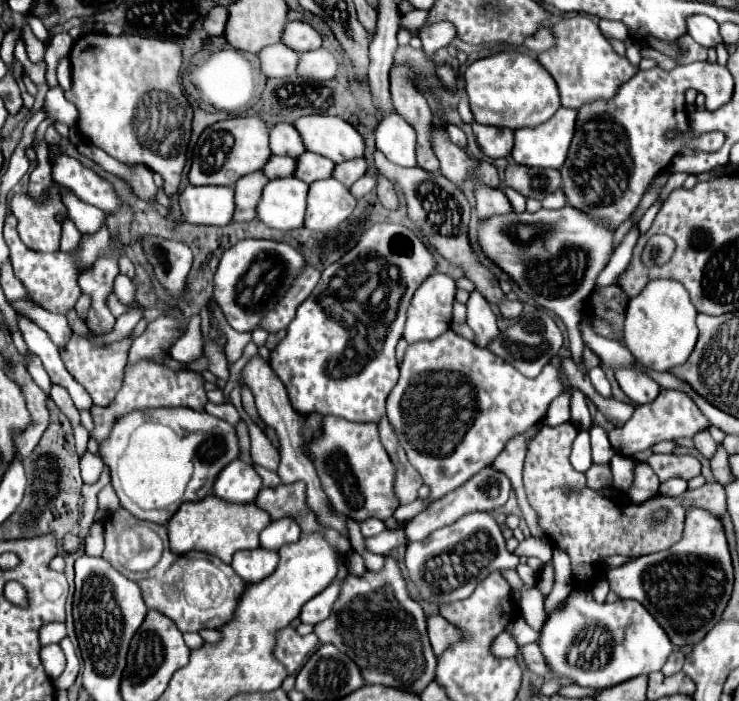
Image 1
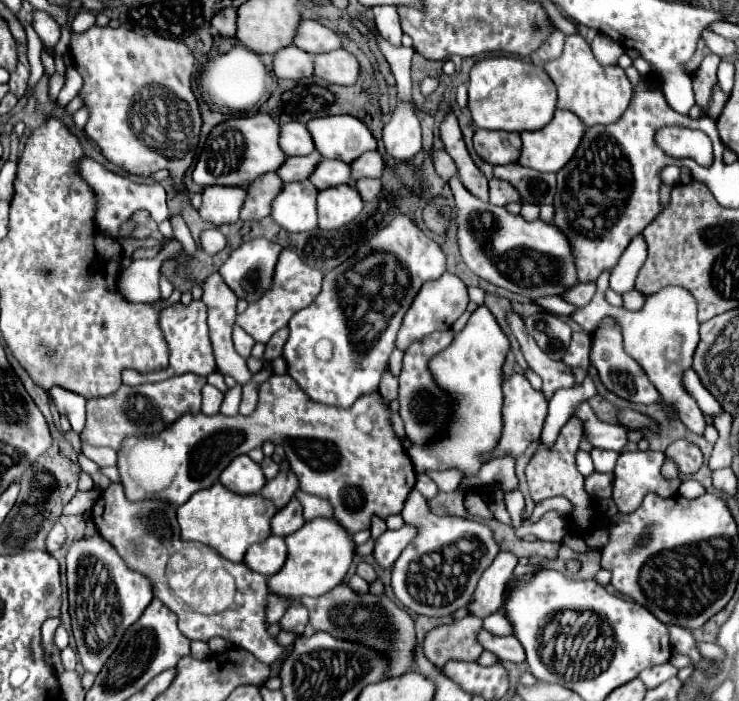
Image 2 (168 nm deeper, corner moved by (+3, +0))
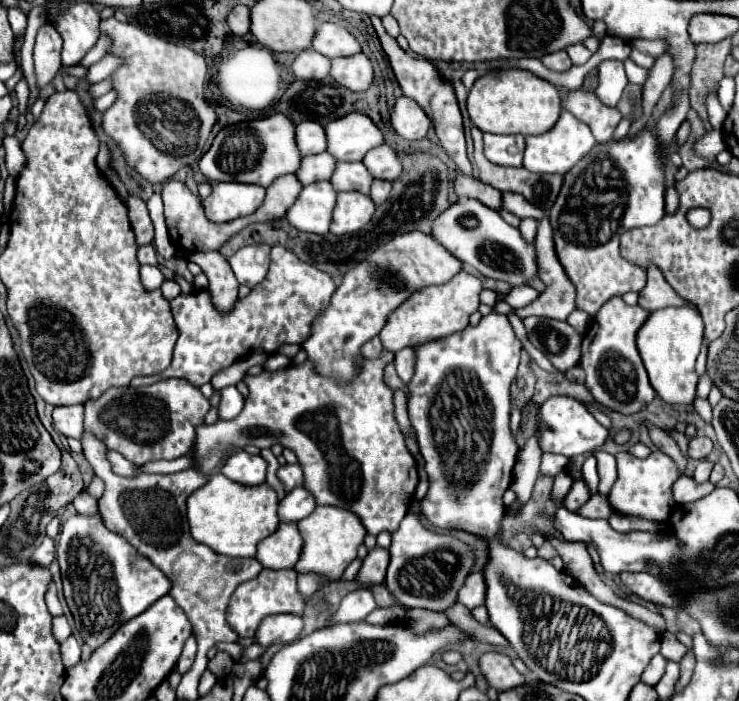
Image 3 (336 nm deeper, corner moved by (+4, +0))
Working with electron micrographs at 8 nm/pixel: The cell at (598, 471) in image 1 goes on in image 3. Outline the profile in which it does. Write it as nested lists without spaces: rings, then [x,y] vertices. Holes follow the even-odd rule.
[[[584,479],[574,481],[570,493],[568,493],[566,499],[564,499],[564,507],[570,509],[570,511],[576,511],[582,503],[586,503],[586,501],[590,499],[590,495],[592,495],[592,493],[590,493],[590,487],[584,483]]]

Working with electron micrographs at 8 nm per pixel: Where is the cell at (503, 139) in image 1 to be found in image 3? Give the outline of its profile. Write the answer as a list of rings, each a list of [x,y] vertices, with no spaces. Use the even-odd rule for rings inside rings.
[[[484,133],[484,155],[496,165],[522,167],[524,137],[522,135],[492,135]],[[502,161],[502,163],[500,163]],[[508,161],[508,163],[504,163]]]

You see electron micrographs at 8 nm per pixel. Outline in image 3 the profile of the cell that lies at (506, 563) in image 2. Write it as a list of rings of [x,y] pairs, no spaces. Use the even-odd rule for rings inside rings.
[[[474,571],[466,577],[466,583],[458,593],[458,601],[468,609],[476,609],[486,603],[486,581],[482,579],[482,571]]]

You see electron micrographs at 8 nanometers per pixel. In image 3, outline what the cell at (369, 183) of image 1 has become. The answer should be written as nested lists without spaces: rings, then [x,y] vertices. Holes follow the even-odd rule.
[[[374,179],[374,185],[370,187],[370,193],[368,193],[368,195],[370,195],[370,199],[372,199],[376,205],[380,205],[380,203],[386,201],[390,189],[392,189],[392,183],[390,183],[390,181]]]

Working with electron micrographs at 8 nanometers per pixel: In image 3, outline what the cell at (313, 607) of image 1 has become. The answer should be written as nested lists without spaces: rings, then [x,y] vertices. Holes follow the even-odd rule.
[[[272,615],[266,617],[258,631],[256,639],[260,645],[288,645],[290,641],[296,641],[304,629],[304,621],[300,615]]]

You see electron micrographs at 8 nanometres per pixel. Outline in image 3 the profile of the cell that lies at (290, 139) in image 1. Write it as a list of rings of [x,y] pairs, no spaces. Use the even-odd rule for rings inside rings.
[[[302,121],[296,125],[296,141],[302,155],[316,155],[326,151],[324,127],[314,121]]]

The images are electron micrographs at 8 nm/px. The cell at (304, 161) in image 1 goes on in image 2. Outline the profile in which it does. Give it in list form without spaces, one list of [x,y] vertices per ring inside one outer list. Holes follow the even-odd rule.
[[[323,159],[319,163],[319,169],[315,169],[315,173],[309,179],[317,189],[329,189],[329,187],[337,187],[337,185],[353,185],[351,165],[337,161],[337,159],[333,159],[333,161]]]

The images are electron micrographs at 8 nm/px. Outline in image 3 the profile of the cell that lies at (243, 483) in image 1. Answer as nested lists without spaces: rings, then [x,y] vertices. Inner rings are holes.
[[[236,451],[226,459],[222,473],[240,485],[262,485],[266,481],[266,461],[260,455]]]

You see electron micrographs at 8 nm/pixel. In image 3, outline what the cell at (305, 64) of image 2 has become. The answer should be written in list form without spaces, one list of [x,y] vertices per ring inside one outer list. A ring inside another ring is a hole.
[[[304,49],[296,55],[290,69],[296,79],[324,79],[330,71],[330,59],[314,49]]]

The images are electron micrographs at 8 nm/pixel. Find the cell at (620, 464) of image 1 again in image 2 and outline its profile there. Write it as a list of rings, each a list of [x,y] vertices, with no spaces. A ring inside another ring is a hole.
[[[651,449],[635,451],[635,453],[625,451],[625,453],[619,455],[619,461],[617,461],[617,467],[615,467],[615,481],[613,481],[613,501],[615,501],[615,505],[621,513],[635,511],[649,491],[657,493],[663,499],[669,499],[669,497],[677,495],[681,479],[679,477],[665,479],[661,475],[663,461],[665,461],[665,455],[661,451],[651,451]]]

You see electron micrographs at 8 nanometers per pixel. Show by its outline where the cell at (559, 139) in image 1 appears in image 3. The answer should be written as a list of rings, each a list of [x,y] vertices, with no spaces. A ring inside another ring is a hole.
[[[562,111],[556,125],[546,131],[544,135],[528,135],[526,137],[526,151],[524,151],[524,167],[534,173],[560,173],[564,175],[570,171],[592,147],[596,145],[594,135],[590,133],[590,127],[586,127],[582,121],[578,121],[572,113]]]

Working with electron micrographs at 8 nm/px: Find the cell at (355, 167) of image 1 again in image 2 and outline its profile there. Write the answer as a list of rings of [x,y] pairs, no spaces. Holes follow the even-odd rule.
[[[367,151],[351,163],[353,181],[357,181],[359,177],[381,177],[383,169],[385,169],[385,161],[379,151]]]

